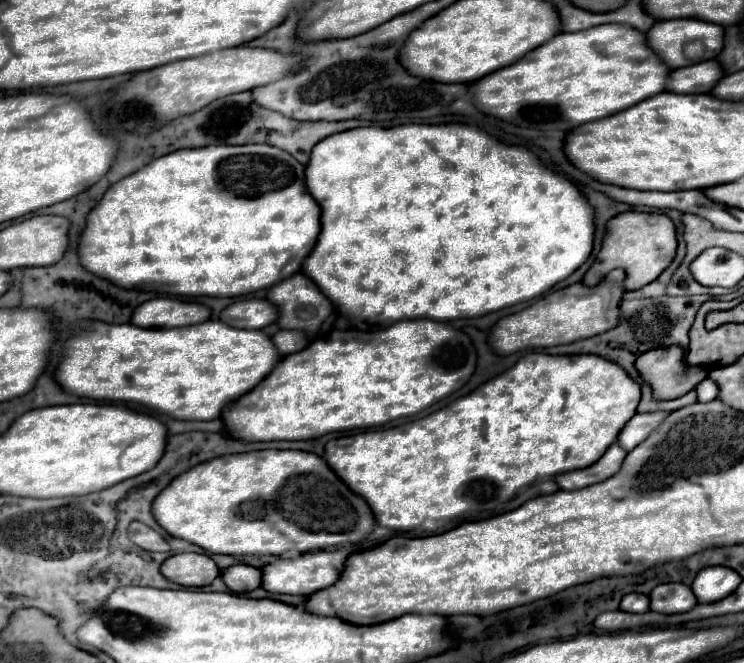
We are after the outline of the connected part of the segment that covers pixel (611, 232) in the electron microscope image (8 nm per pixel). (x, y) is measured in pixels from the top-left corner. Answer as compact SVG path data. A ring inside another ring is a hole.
M624 212L608 220L606 234L602 240L602 250L598 252L592 268L582 278L582 284L596 286L604 274L608 274L614 268L622 268L626 272L624 290L638 290L652 280L660 276L664 268L670 266L670 262L676 256L676 230L668 216L664 214L646 214L646 212Z

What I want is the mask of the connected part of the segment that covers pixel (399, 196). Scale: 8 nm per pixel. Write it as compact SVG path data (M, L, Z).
M404 124L396 128L354 128L340 134L332 134L320 140L310 154L306 166L306 186L308 192L322 208L322 232L314 250L304 260L300 272L314 280L314 284L324 292L324 296L336 306L342 318L350 324L360 326L370 322L374 326L386 328L400 320L430 318L438 322L452 322L458 318L478 318L490 312L514 306L518 302L532 300L548 292L560 280L566 280L574 270L578 270L584 260L588 260L594 242L594 208L580 194L580 190L566 178L544 168L540 160L526 148L506 146L476 126L466 124Z

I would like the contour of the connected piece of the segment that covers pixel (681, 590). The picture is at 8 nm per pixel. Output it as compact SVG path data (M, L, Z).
M660 584L650 592L650 610L660 614L682 614L696 606L696 596L686 584Z

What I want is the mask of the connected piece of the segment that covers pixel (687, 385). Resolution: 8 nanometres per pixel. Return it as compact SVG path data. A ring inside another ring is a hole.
M668 346L644 352L636 360L642 378L652 386L658 400L680 398L696 388L706 376L706 366L690 366L684 360L684 348Z

